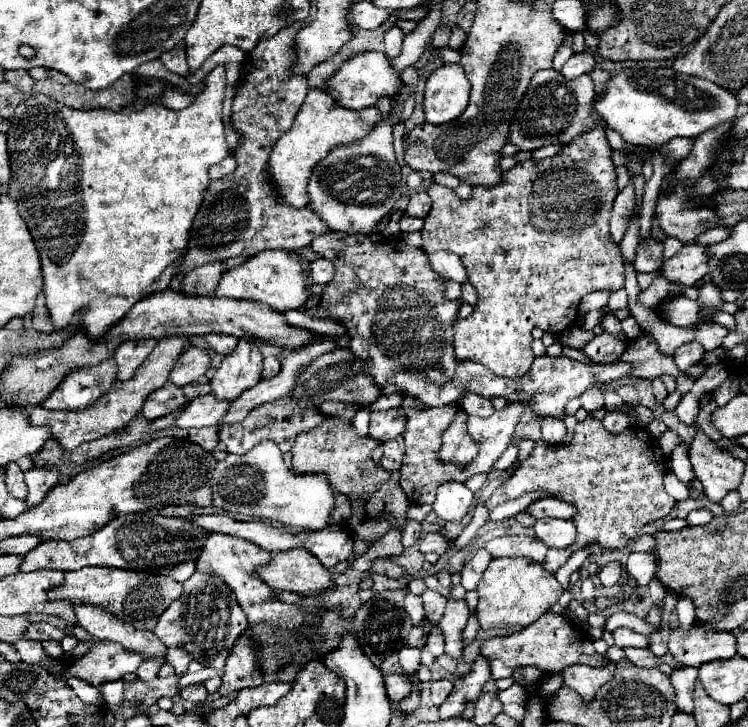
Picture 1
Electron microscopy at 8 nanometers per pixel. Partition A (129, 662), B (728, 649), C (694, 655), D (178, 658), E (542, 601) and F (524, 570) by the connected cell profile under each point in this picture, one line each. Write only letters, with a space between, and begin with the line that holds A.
A
B C
D
E F

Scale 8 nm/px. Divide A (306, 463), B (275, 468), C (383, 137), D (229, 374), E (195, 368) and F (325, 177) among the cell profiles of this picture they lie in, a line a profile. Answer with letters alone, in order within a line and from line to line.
A
B
C F
D
E

